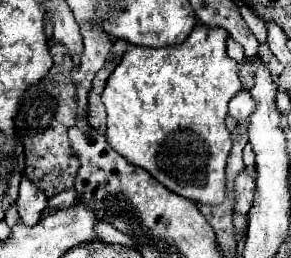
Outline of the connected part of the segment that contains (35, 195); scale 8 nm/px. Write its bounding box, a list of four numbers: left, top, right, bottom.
[16,177,48,225]

